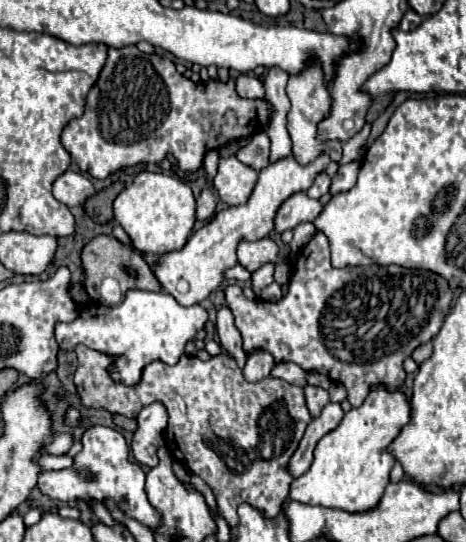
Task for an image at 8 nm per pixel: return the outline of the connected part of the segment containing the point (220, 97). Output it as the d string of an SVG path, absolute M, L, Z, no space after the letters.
M131 45L131 47L121 47L121 49L109 49L107 63L105 63L105 67L103 67L101 73L99 73L99 79L95 81L95 85L93 85L93 87L89 89L89 93L87 93L85 113L83 113L81 117L71 119L71 121L65 123L65 127L63 127L63 131L61 131L61 143L63 143L63 147L67 149L67 153L73 157L73 161L79 165L79 169L85 171L85 173L89 173L89 175L95 177L95 179L105 179L105 177L109 177L111 173L115 173L115 171L119 171L119 169L123 169L123 167L131 167L131 165L139 165L139 163L161 163L161 161L165 161L167 157L173 157L175 163L177 163L177 167L179 167L181 171L197 171L197 169L201 167L201 163L203 163L203 157L205 157L207 149L209 149L209 151L211 151L211 149L219 149L219 147L223 147L223 145L227 145L227 143L231 143L231 141L235 141L235 139L251 137L257 129L261 129L261 119L263 119L263 117L265 117L265 127L267 127L269 115L271 115L271 105L269 105L265 99L255 99L255 101L253 101L253 99L241 99L241 97L237 97L235 81L233 81L233 79L229 79L229 83L221 83L221 81L217 79L217 81L209 81L207 85L205 85L205 83L199 83L199 85L197 85L197 83L193 83L191 79L187 79L185 75L177 73L173 61L169 61L167 57L147 55L147 53L141 53L135 45Z

